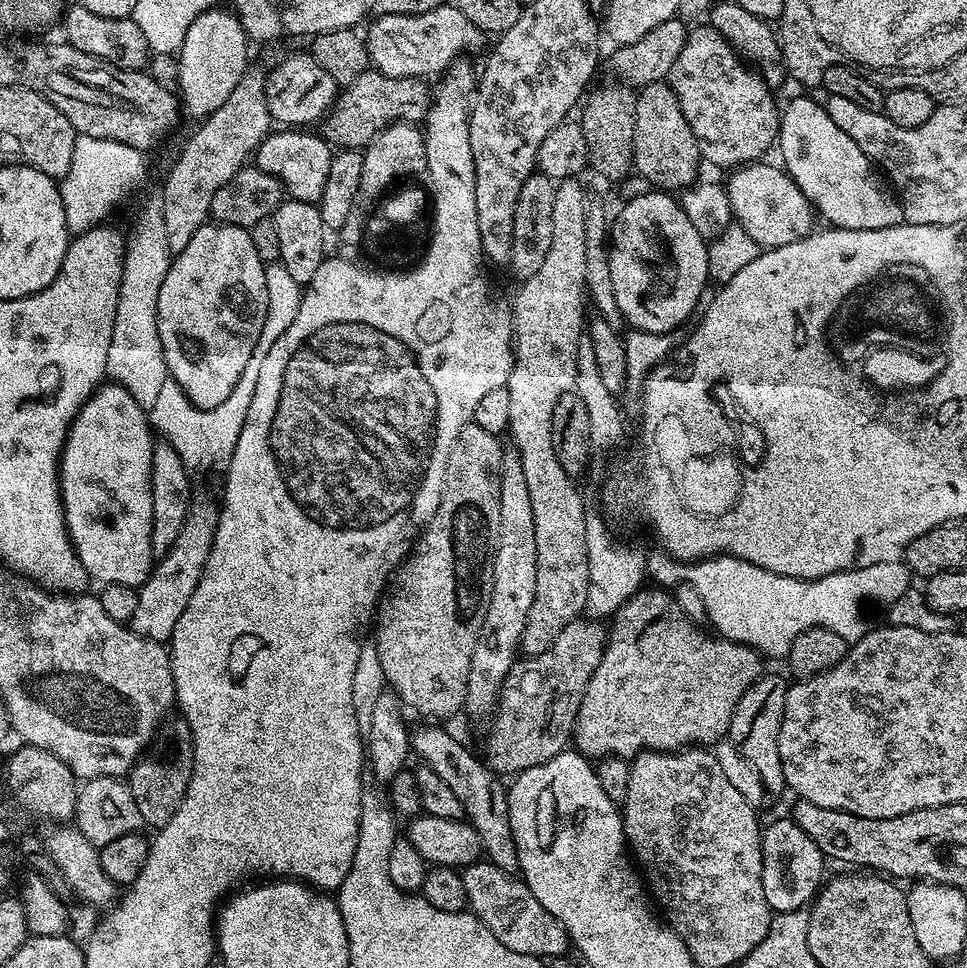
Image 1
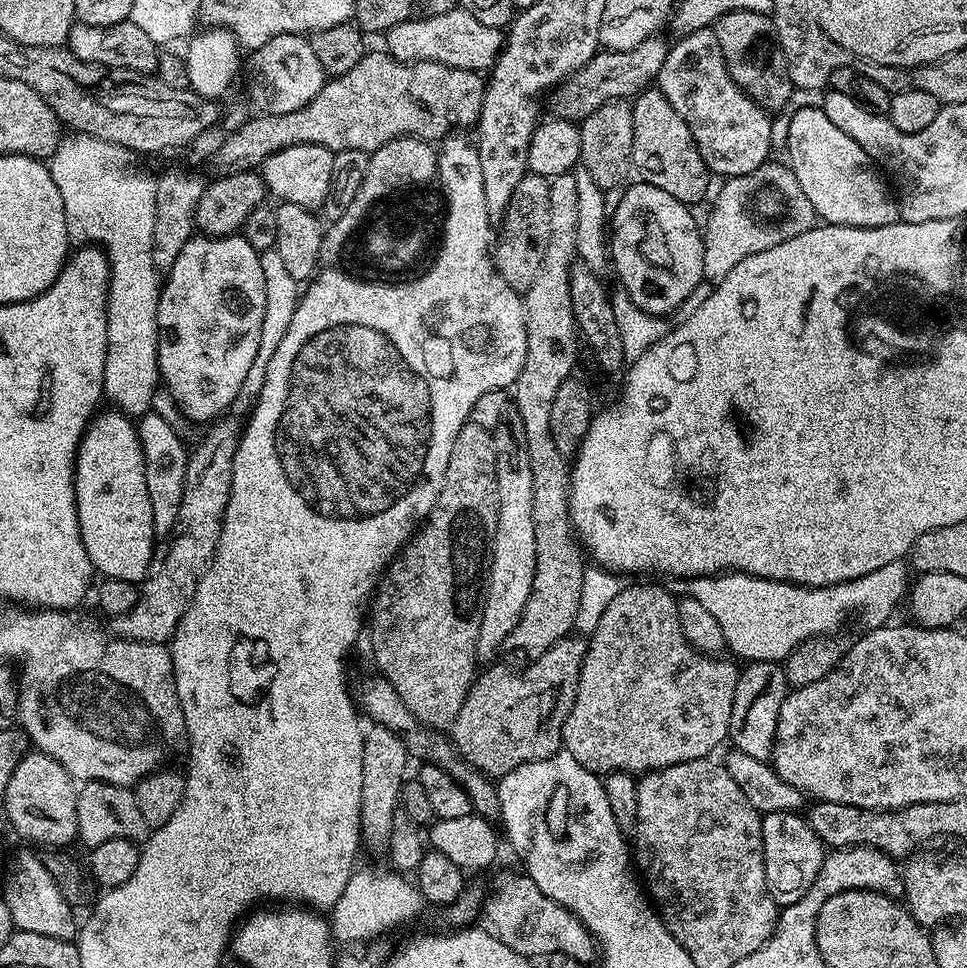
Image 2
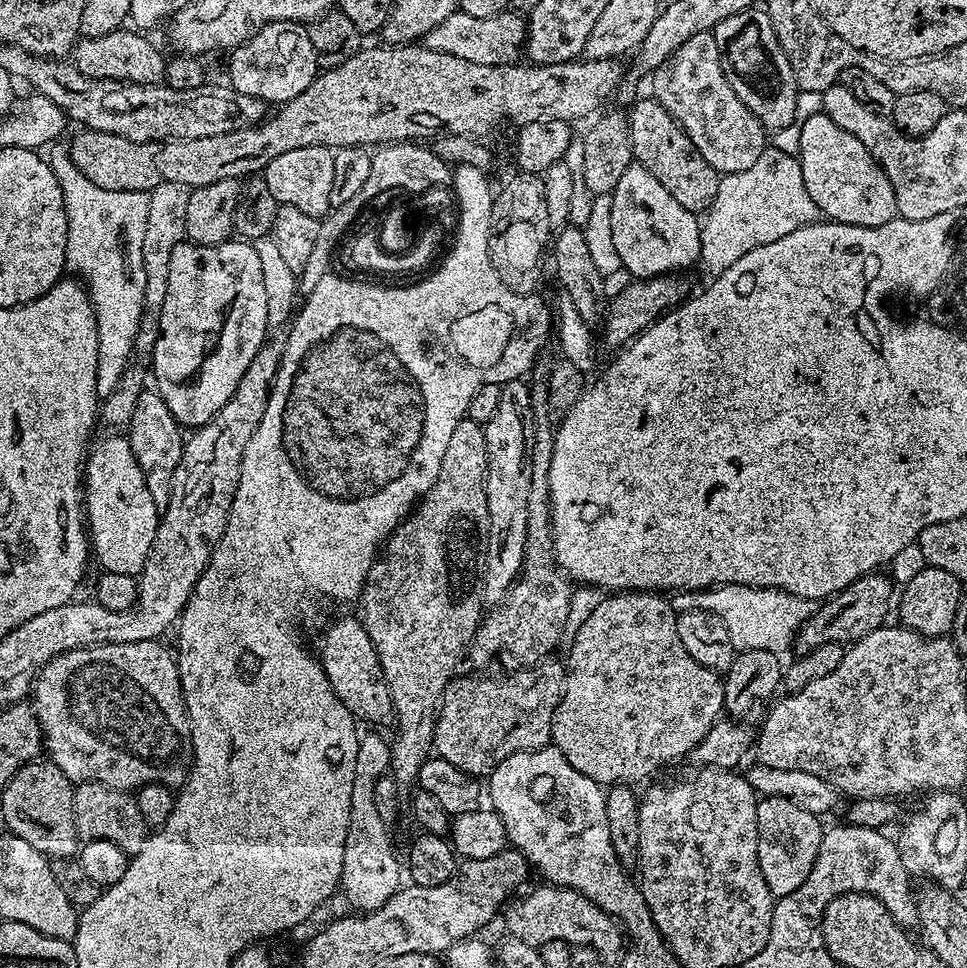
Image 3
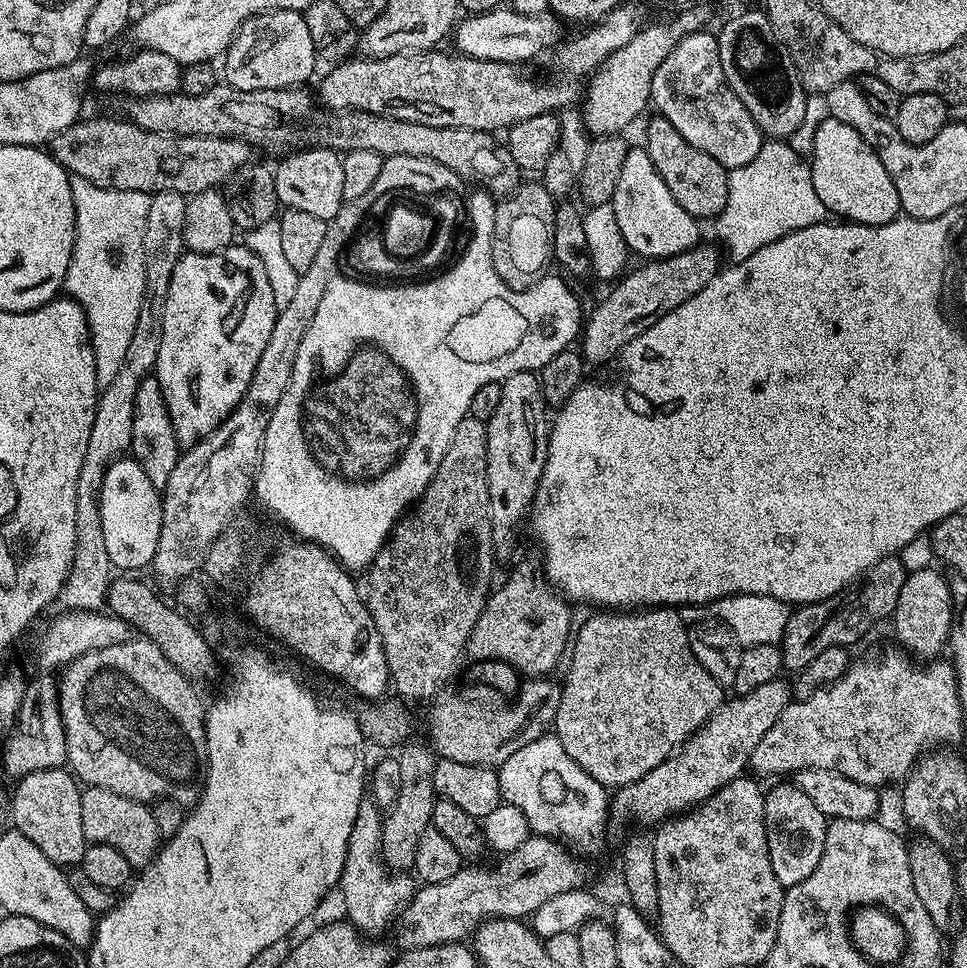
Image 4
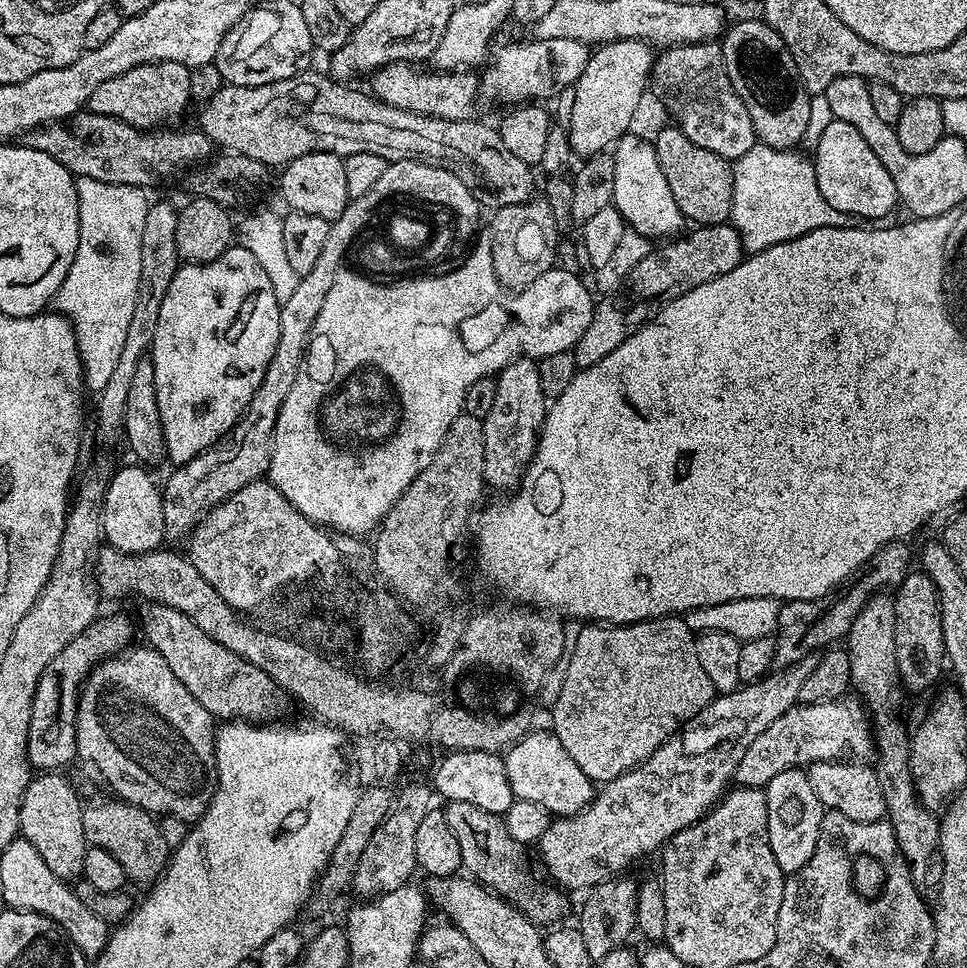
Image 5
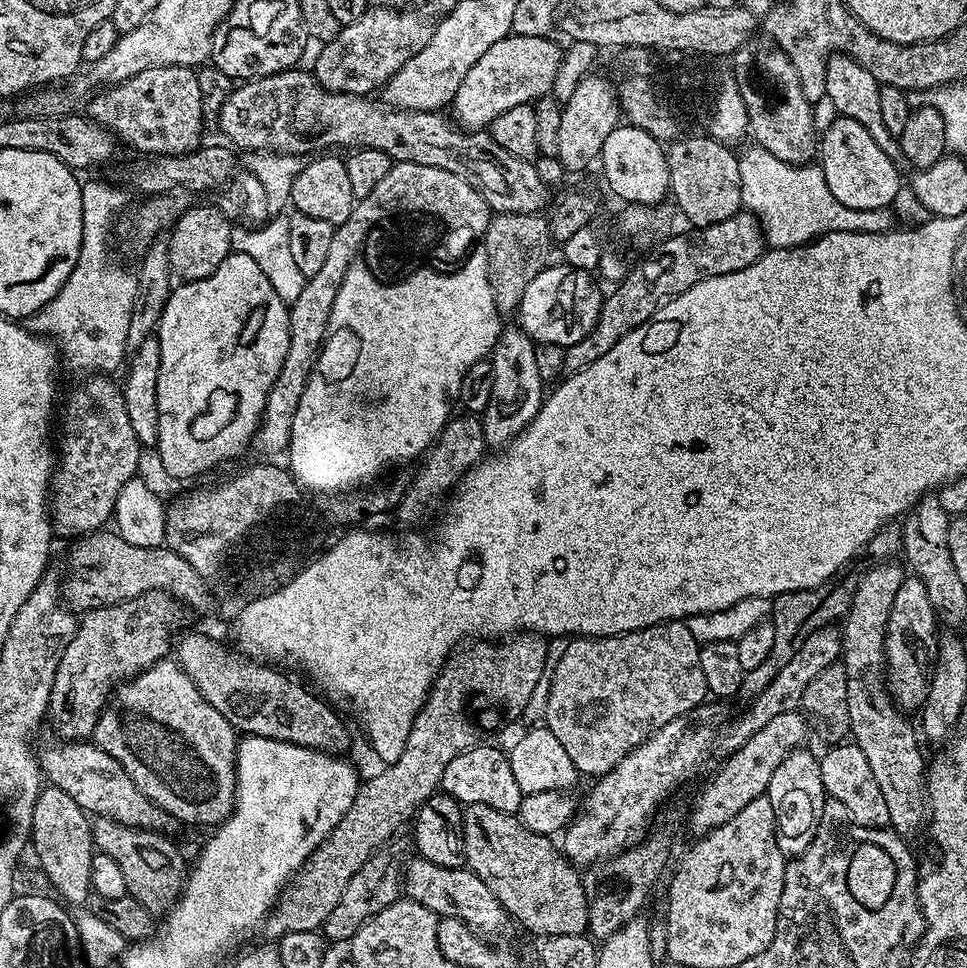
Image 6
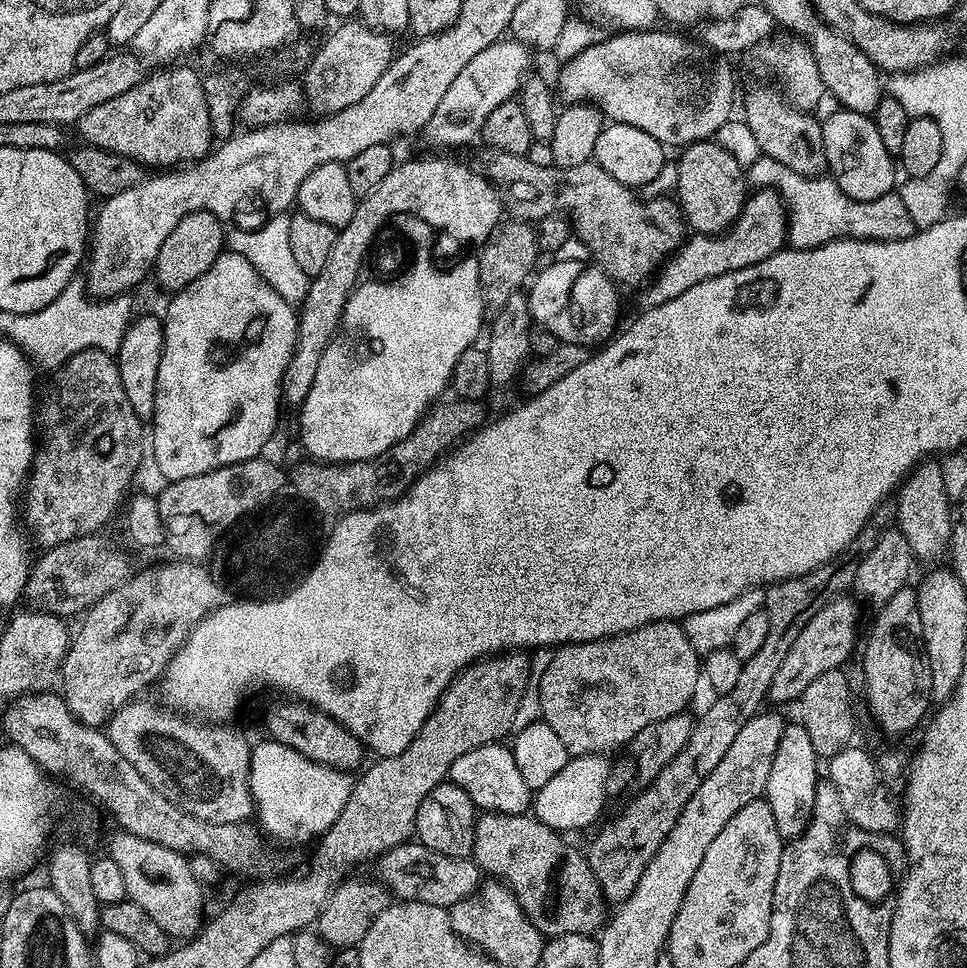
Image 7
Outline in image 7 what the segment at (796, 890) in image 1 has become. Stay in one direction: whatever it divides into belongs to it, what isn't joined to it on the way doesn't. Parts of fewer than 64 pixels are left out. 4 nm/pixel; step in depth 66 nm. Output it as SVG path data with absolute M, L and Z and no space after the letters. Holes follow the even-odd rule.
M799 722L789 723L784 729L782 738L778 742L778 750L774 754L774 762L770 766L770 778L764 787L764 796L768 801L770 810L774 810L774 822L778 826L778 834L785 838L795 838L804 832L808 819L812 817L814 794L818 777L816 777L816 763L818 757L814 745L810 743L810 734L806 734L804 725Z

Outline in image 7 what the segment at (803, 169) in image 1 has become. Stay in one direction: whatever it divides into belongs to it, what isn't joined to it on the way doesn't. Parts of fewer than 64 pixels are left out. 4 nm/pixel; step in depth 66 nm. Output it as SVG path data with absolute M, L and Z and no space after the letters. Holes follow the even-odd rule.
M837 110L834 114L830 114L830 118L823 120L820 129L822 142L826 146L828 172L831 179L835 180L850 198L865 202L891 193L897 187L898 168L894 163L893 153L886 150L872 116Z

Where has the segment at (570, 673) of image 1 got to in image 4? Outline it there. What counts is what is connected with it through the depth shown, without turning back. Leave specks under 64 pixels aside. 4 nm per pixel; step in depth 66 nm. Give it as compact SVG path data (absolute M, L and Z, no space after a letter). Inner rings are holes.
M528 678L523 683L512 701L488 684L441 688L430 701L432 713L428 716L427 739L433 753L441 760L462 762L466 766L496 768L514 750L522 750L522 746L549 735L556 723L561 685L552 678Z

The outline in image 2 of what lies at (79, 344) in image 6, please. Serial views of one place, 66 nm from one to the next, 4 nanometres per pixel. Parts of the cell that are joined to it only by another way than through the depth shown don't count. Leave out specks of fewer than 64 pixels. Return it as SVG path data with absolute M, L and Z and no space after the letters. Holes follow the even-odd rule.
M68 134L47 161L54 186L62 194L69 241L76 246L99 246L108 257L108 309L106 310L106 370L103 399L113 400L115 407L129 418L145 416L158 391L156 366L156 315L162 287L162 272L154 266L154 214L156 213L156 180L120 168L117 163L128 158L125 149L93 136Z

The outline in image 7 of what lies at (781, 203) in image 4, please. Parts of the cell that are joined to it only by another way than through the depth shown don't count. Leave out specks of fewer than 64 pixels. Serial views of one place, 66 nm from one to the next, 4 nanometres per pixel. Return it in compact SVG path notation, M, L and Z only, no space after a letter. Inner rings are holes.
M763 154L747 168L746 180L749 185L756 184L752 186L757 189L779 193L787 211L787 241L793 248L817 248L828 241L842 239L894 241L913 236L916 232L908 209L896 192L862 202L850 198L827 175L815 177L794 174L782 166L782 162L774 162L774 158Z

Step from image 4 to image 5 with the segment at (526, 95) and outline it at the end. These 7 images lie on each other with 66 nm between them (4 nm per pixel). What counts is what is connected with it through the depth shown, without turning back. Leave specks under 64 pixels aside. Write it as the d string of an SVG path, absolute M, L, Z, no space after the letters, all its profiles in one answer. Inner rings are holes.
M411 63L388 64L378 69L371 77L371 95L402 110L417 112L423 116L446 118L447 120L471 120L478 103L478 80L471 71L446 72L430 70L423 72L423 67Z

